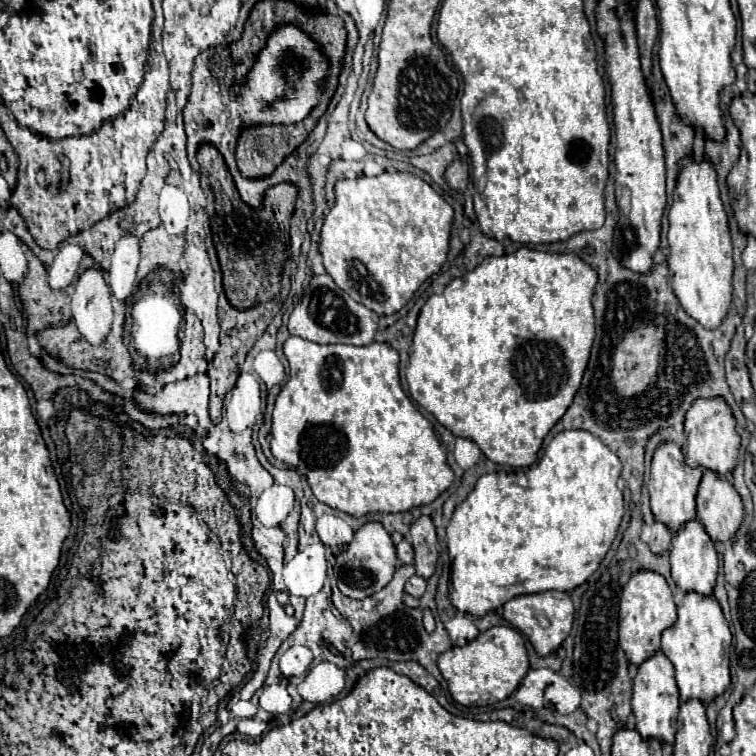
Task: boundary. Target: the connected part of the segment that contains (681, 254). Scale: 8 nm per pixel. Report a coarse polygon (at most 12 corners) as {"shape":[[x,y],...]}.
{"shape":[[681,160],[669,210],[679,304],[715,328],[733,246],[717,172]]}

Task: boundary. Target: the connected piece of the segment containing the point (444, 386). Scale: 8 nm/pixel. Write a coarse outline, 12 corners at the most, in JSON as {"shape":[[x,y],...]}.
{"shape":[[523,246],[433,294],[413,400],[537,460],[595,340],[597,272]]}

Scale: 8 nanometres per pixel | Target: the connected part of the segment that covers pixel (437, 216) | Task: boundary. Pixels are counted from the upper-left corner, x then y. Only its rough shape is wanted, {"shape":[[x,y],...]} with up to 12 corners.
{"shape":[[421,178],[337,180],[319,250],[379,316],[441,270],[453,208]]}

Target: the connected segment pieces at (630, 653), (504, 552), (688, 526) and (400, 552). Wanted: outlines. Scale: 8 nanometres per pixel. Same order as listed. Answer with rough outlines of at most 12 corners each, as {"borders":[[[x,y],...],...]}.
{"borders":[[[637,570],[619,602],[619,644],[639,666],[677,620],[673,592]],[[563,430],[447,526],[449,602],[537,656],[625,514],[619,458]],[[701,520],[671,540],[671,576],[685,592],[711,594],[717,550]],[[405,538],[397,544],[397,558],[413,564],[413,546]]]}

